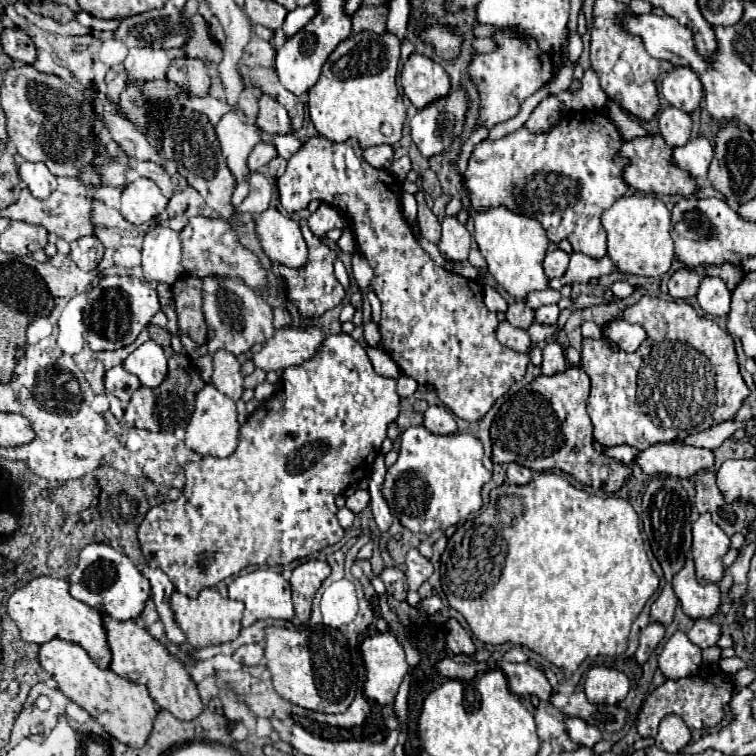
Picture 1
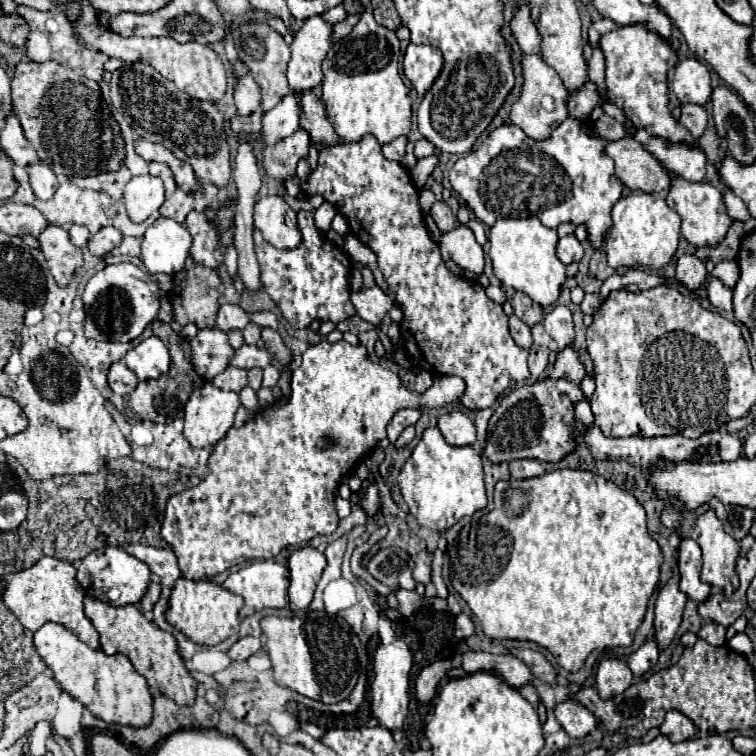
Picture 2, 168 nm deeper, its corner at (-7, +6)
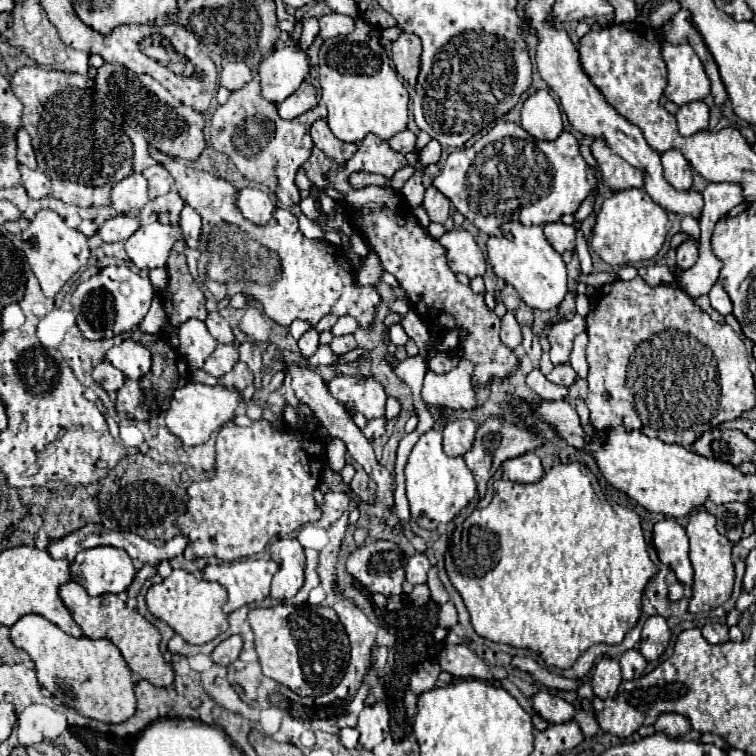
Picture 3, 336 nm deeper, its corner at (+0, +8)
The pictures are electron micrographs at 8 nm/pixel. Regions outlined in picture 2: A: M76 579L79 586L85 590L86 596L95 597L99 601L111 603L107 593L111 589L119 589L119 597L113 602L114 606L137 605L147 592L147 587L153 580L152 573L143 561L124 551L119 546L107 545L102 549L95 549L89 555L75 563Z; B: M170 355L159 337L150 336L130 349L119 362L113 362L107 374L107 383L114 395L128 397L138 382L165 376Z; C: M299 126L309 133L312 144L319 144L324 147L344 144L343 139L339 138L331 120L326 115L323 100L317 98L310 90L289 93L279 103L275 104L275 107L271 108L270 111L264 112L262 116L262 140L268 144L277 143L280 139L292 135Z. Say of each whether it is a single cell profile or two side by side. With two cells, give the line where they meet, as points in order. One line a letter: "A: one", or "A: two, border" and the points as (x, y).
A: one
B: two, border (120, 359), (130, 370), (138, 381)
C: two, border (299, 93), (300, 112), (298, 123), (300, 125)

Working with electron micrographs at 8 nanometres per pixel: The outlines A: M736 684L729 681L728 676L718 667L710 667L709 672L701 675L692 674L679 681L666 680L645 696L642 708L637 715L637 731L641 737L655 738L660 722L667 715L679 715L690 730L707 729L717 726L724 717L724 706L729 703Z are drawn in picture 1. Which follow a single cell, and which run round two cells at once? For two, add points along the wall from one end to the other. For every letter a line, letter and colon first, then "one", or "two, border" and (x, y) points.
A: one

